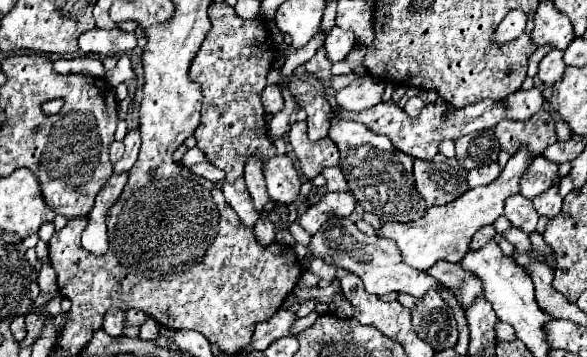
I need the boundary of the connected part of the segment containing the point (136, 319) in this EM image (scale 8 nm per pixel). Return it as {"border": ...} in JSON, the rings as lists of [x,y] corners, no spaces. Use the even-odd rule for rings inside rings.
{"border":[[[130,309],[130,311],[126,311],[126,327],[130,327],[130,325],[140,327],[146,319],[148,319],[148,315],[146,315],[144,311],[138,311],[138,309]]]}

